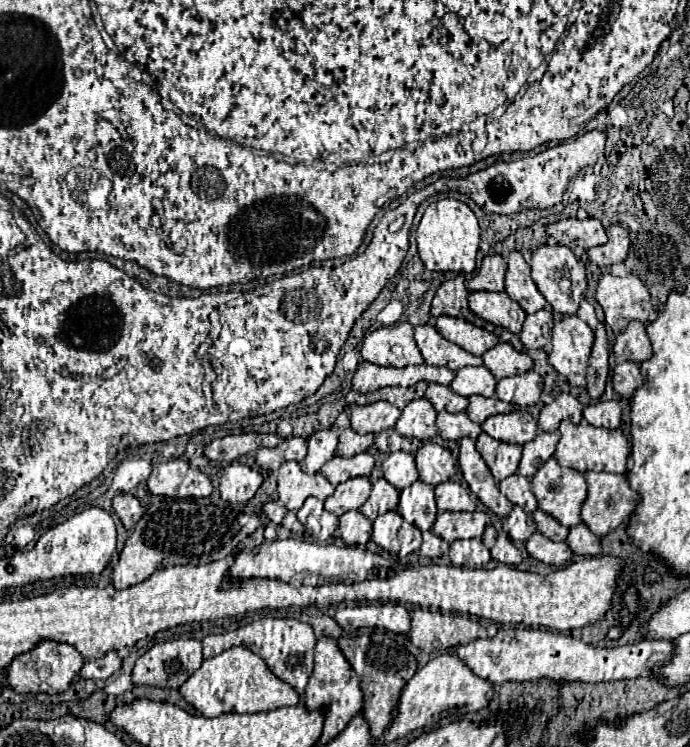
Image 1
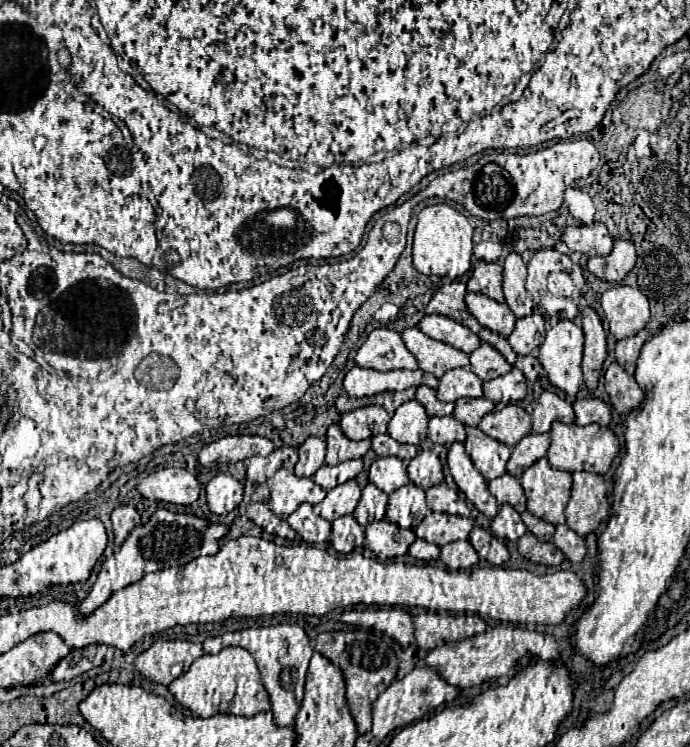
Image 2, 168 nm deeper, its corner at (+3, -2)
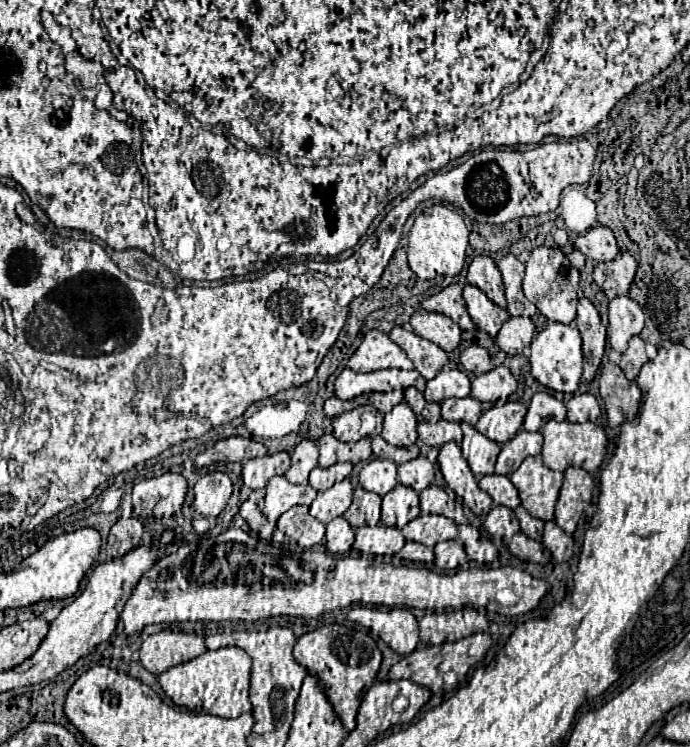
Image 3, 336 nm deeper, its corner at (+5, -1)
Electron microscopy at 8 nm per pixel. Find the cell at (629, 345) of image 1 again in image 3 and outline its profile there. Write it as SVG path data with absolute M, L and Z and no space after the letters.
M632 337L628 343L628 349L622 353L620 359L620 369L628 379L636 379L640 367L648 361L646 351L644 351L644 341L640 337Z

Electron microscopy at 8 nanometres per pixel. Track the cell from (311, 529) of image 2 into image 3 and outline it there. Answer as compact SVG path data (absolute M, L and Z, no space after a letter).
M296 505L290 511L286 511L284 515L280 515L280 531L284 531L288 537L296 539L300 547L310 549L318 543L322 543L324 539L324 523L320 523L318 519L314 519L308 513L306 505Z

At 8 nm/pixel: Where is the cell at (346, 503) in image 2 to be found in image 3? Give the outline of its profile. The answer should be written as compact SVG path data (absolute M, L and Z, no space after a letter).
M344 479L324 491L309 507L309 513L322 523L330 523L332 519L346 513L352 501L352 485L350 479Z

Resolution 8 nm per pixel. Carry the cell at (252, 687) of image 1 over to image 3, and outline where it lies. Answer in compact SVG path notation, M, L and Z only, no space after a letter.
M222 647L222 649L216 649L216 651L206 651L204 655L192 659L188 663L172 667L170 671L166 671L158 677L158 683L164 689L164 693L180 707L188 707L190 711L204 713L204 715L240 717L242 713L252 709L252 705L250 705L250 669L252 669L252 659L244 649L240 649L240 647Z

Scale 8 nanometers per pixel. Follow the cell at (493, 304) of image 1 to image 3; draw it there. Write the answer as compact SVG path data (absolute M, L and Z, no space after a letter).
M466 285L464 287L464 301L468 305L468 313L478 329L486 331L490 337L496 337L500 327L510 319L508 311L492 303L478 287Z

